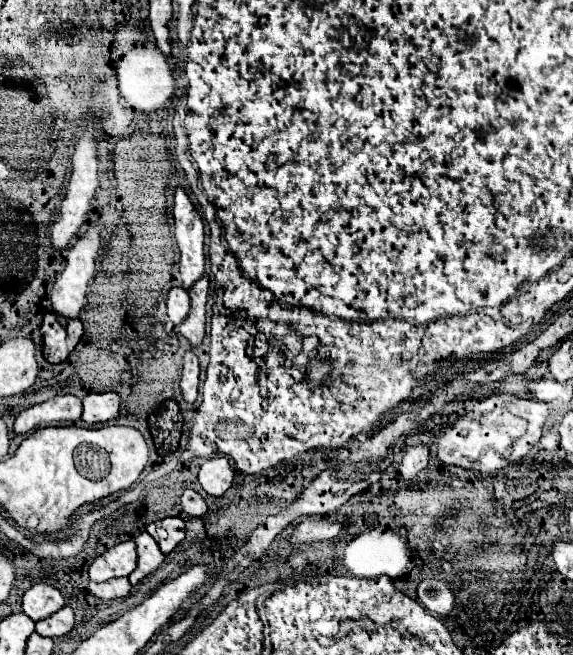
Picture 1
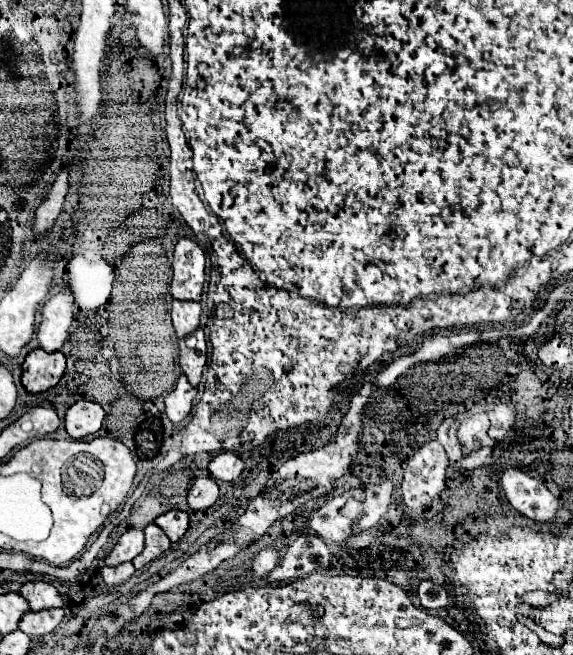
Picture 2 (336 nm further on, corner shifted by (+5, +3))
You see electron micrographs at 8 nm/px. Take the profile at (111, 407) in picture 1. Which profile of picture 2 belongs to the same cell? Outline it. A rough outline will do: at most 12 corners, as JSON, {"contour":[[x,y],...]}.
{"contour":[[77,401],[65,413],[65,429],[83,439],[101,429],[99,403]]}

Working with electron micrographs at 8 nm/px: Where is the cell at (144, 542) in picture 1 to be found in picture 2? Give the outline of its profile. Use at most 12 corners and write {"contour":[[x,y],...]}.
{"contour":[[155,525],[145,527],[145,549],[133,559],[141,569],[169,549],[167,535]]}

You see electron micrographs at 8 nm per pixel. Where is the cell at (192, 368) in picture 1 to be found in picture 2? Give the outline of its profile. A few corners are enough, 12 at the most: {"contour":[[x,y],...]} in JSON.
{"contour":[[181,375],[165,397],[173,423],[187,419],[197,389]]}

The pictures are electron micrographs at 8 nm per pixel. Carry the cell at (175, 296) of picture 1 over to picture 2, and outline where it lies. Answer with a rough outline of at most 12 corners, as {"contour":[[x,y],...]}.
{"contour":[[195,301],[171,303],[177,337],[187,337],[199,327],[201,305]]}

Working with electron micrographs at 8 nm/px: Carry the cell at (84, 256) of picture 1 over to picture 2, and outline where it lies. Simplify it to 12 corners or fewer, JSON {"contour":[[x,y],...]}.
{"contour":[[67,283],[41,309],[37,329],[45,351],[59,351],[73,325]]}

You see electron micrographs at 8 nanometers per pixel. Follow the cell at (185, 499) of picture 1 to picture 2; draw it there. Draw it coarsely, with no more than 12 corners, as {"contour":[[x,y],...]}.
{"contour":[[211,477],[197,479],[187,491],[191,509],[209,509],[219,497]]}

